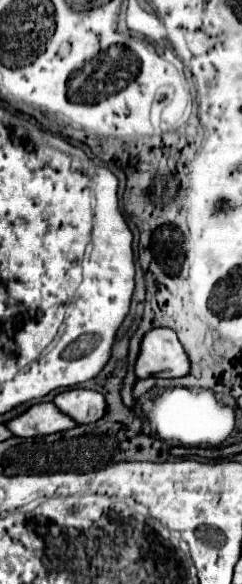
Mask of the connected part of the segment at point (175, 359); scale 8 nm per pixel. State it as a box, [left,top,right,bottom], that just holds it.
[135,328,191,378]

